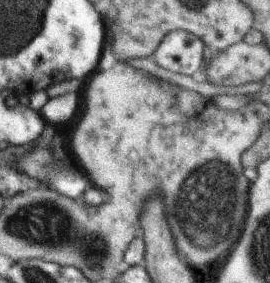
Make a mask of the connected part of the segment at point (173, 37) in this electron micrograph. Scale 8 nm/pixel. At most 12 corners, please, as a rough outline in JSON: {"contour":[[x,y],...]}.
{"contour":[[175,29],[154,50],[157,66],[195,77],[203,46],[194,34]]}

